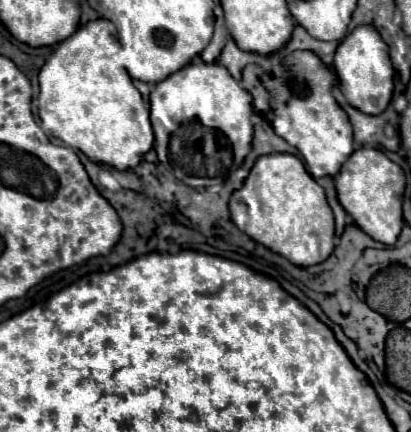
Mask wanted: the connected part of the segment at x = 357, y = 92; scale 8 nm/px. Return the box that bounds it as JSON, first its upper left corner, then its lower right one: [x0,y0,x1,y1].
[333,25,393,115]

